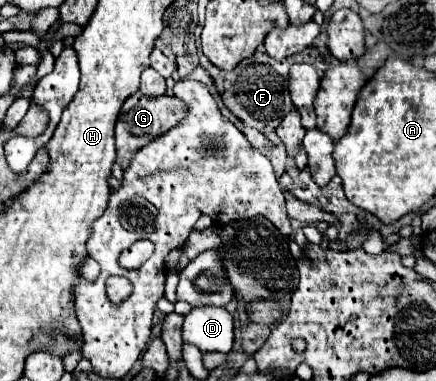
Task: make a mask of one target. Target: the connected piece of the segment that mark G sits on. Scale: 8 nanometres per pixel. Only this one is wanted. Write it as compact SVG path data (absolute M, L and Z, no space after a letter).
M141 91L133 93L121 107L119 123L117 123L117 163L121 169L127 169L131 159L137 151L141 151L149 141L157 139L159 135L167 133L171 127L177 127L181 119L187 117L187 107L181 99L161 95L161 97L147 97Z

